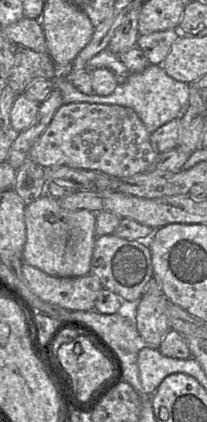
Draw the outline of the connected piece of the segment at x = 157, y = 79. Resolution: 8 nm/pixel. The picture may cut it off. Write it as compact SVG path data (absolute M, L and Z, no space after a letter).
M150 64L142 72L131 73L123 85L118 85L107 96L80 92L60 71L54 79L54 87L61 91L63 104L87 102L129 107L137 113L151 134L167 122L180 118L189 103L189 84L175 80L166 73L162 65L154 64Z

